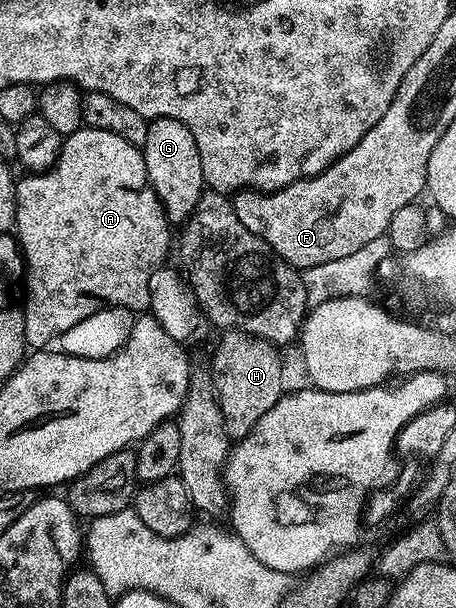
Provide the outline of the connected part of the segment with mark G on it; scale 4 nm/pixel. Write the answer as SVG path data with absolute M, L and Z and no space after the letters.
M157 118L147 125L145 142L141 146L145 158L145 170L168 220L179 226L191 219L197 202L205 191L201 154L197 154L197 142L189 134L189 126L173 118Z

